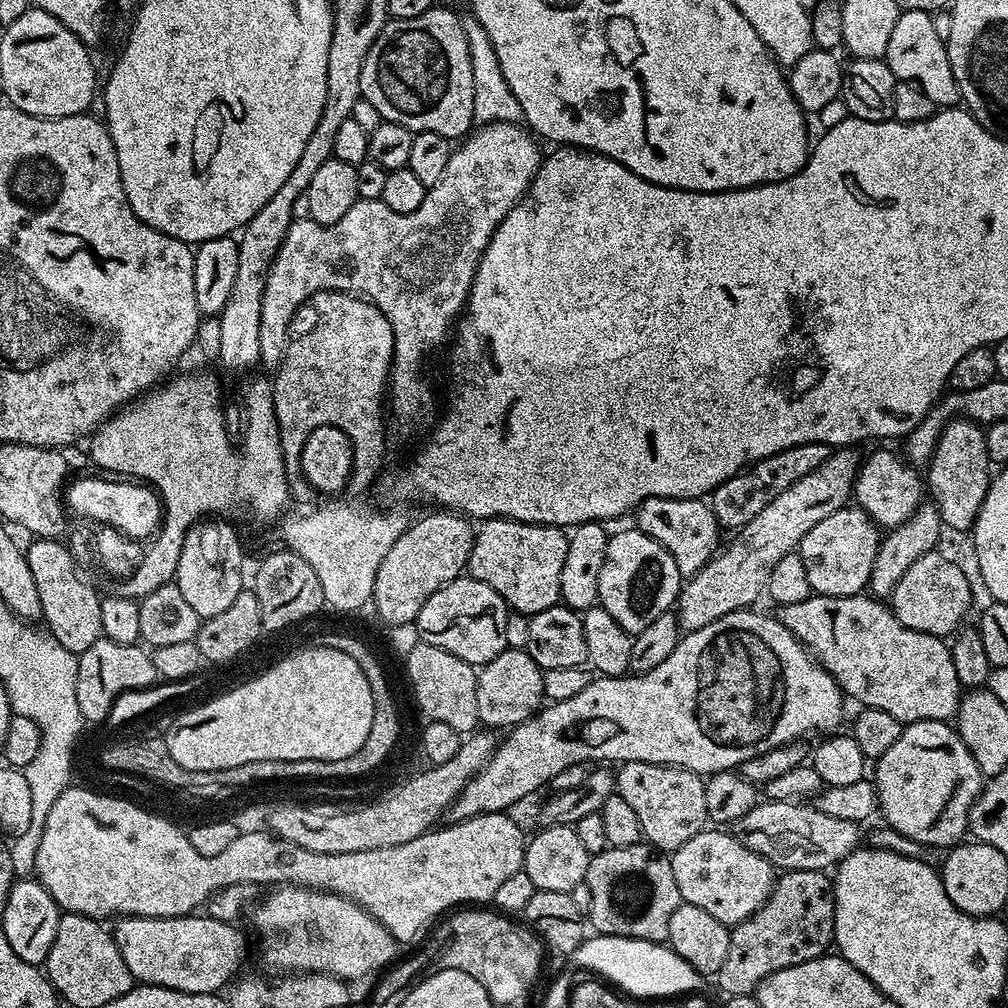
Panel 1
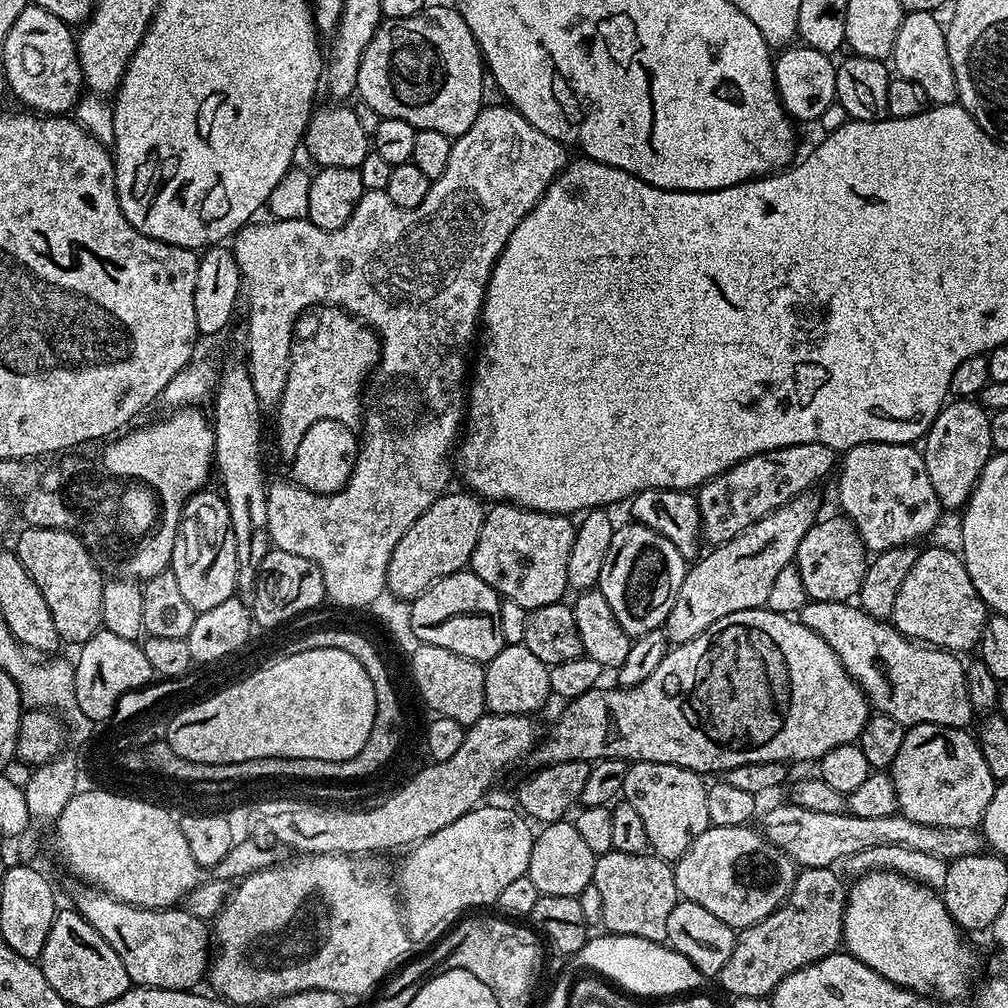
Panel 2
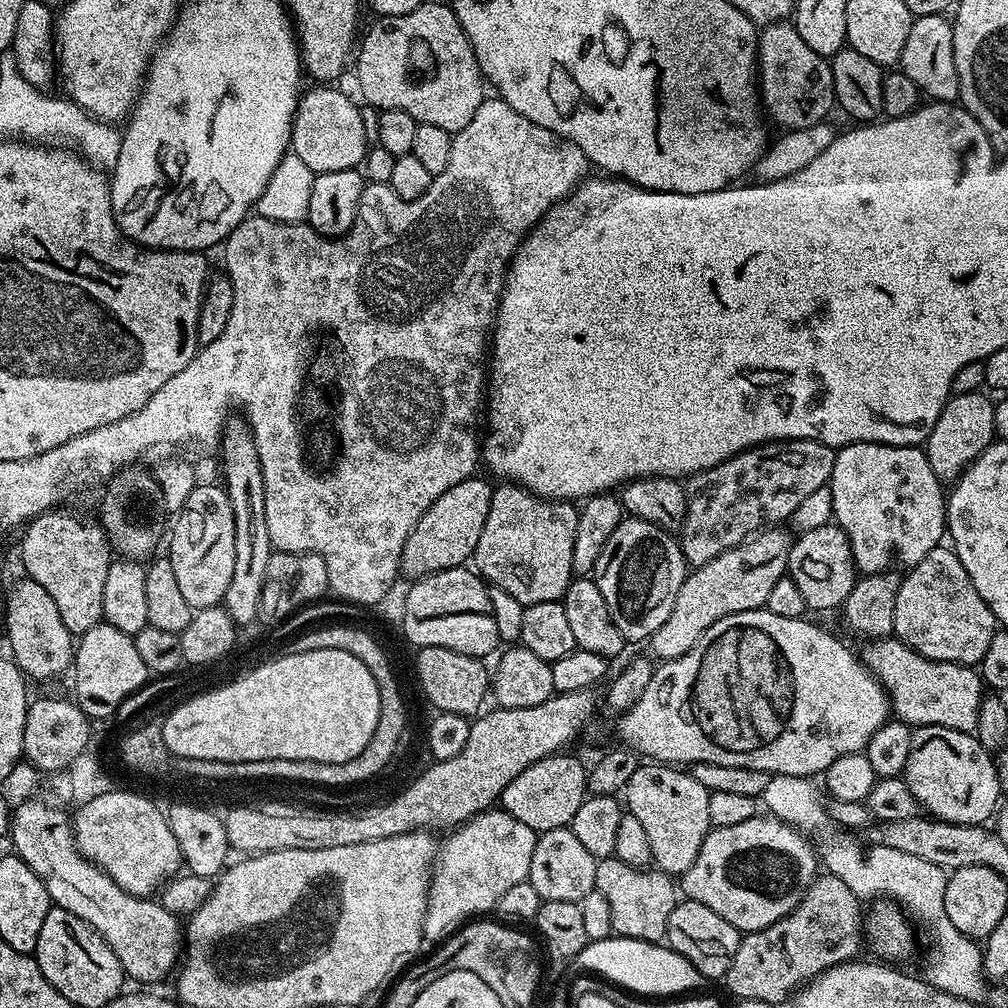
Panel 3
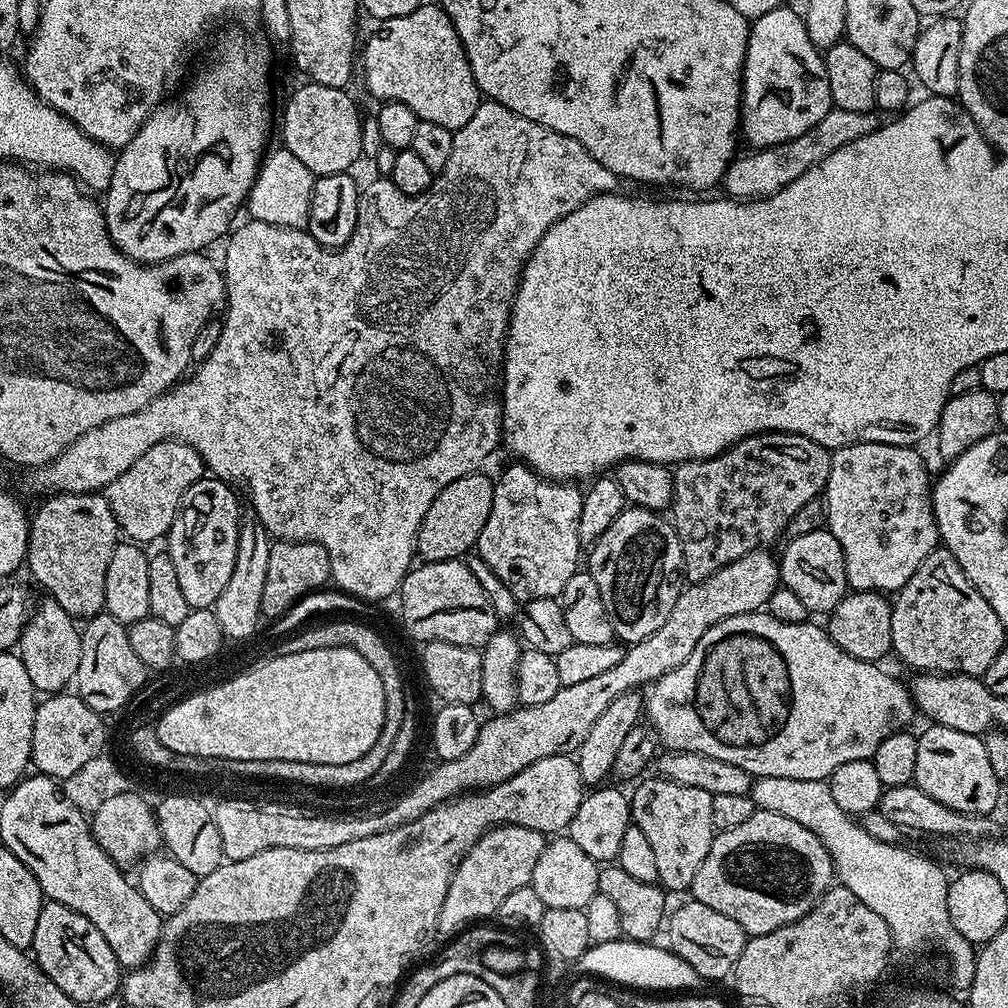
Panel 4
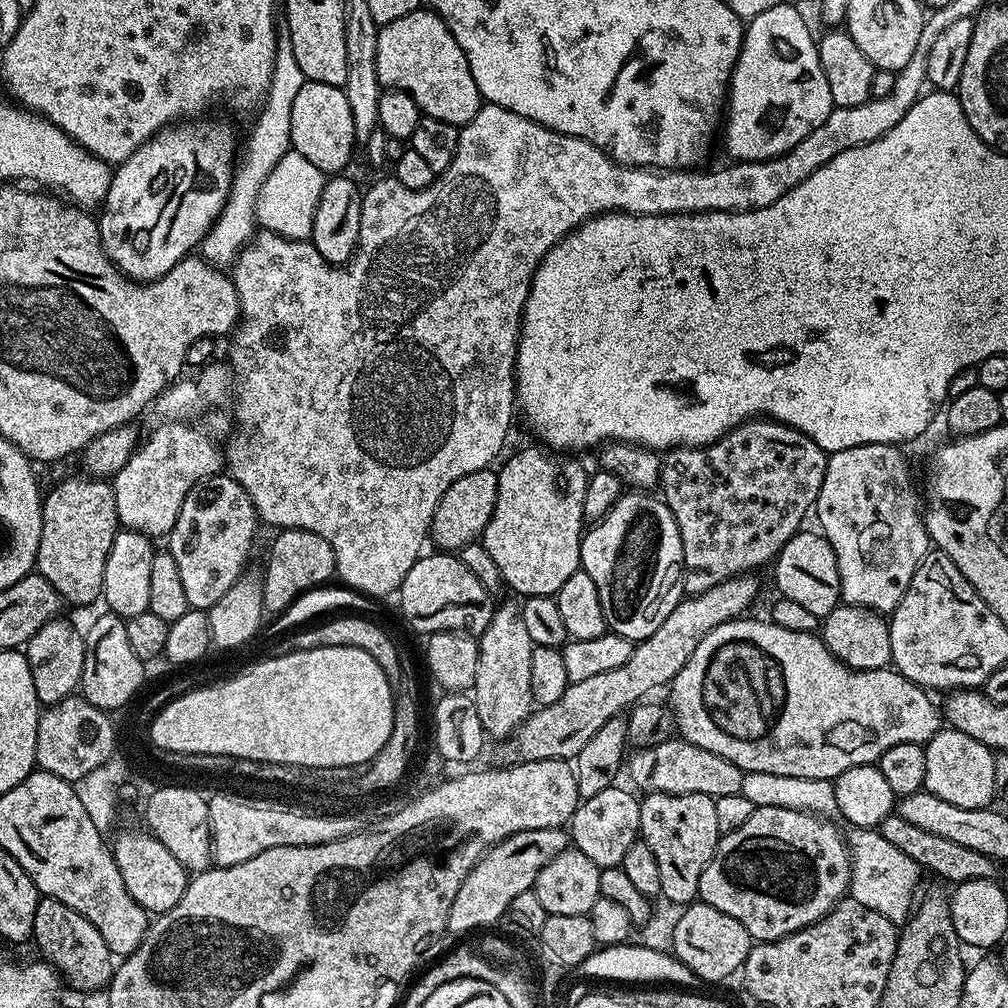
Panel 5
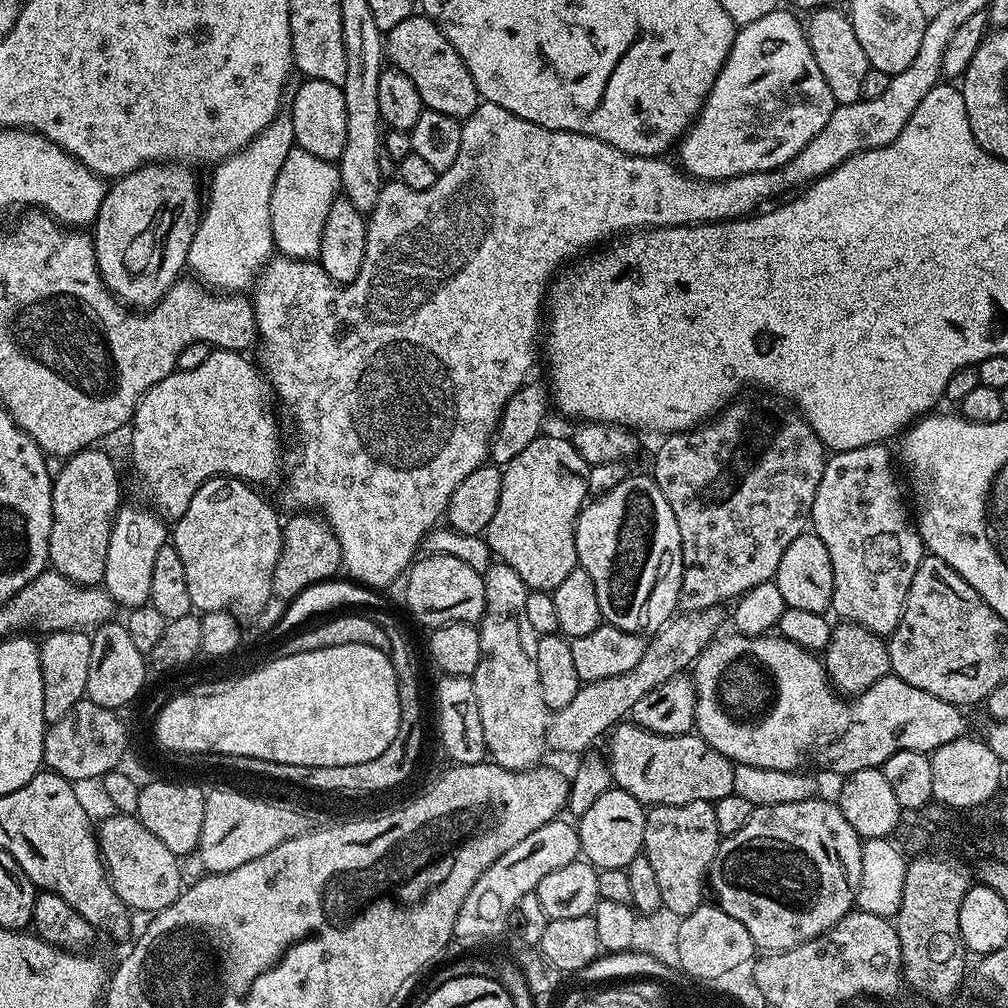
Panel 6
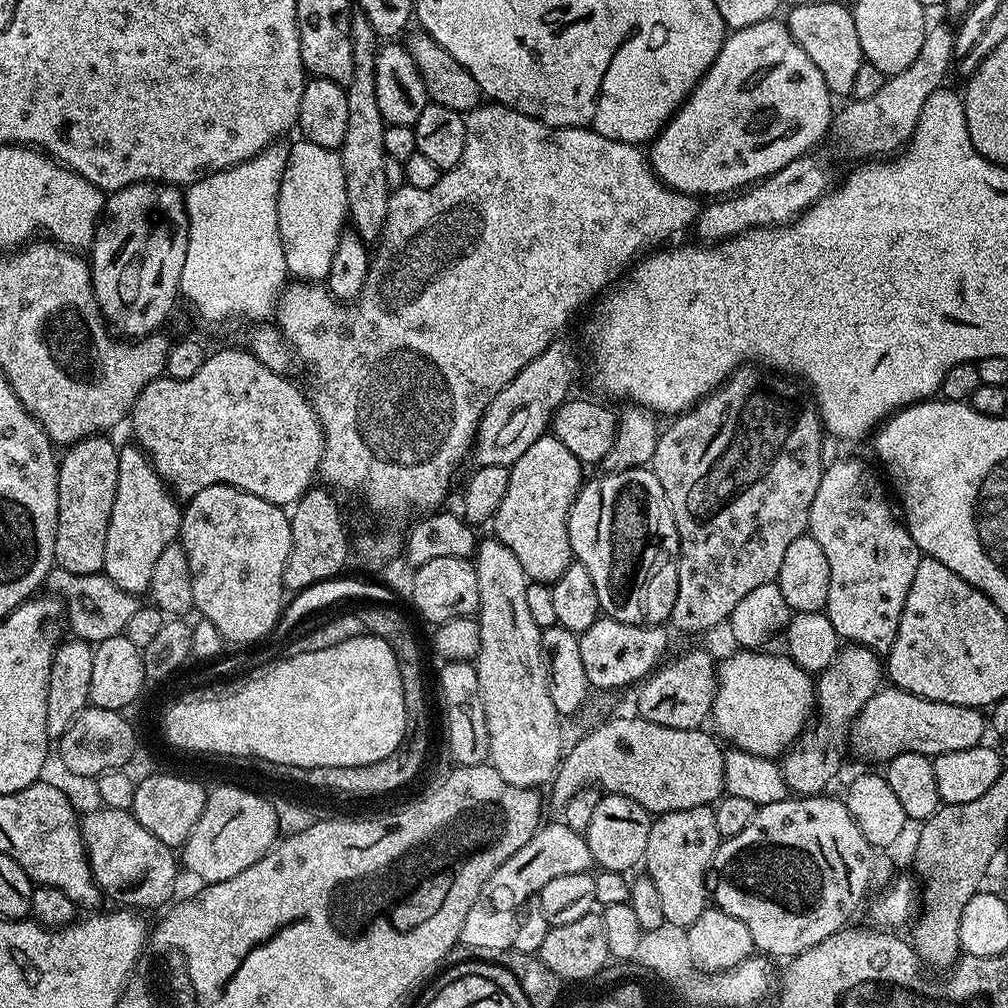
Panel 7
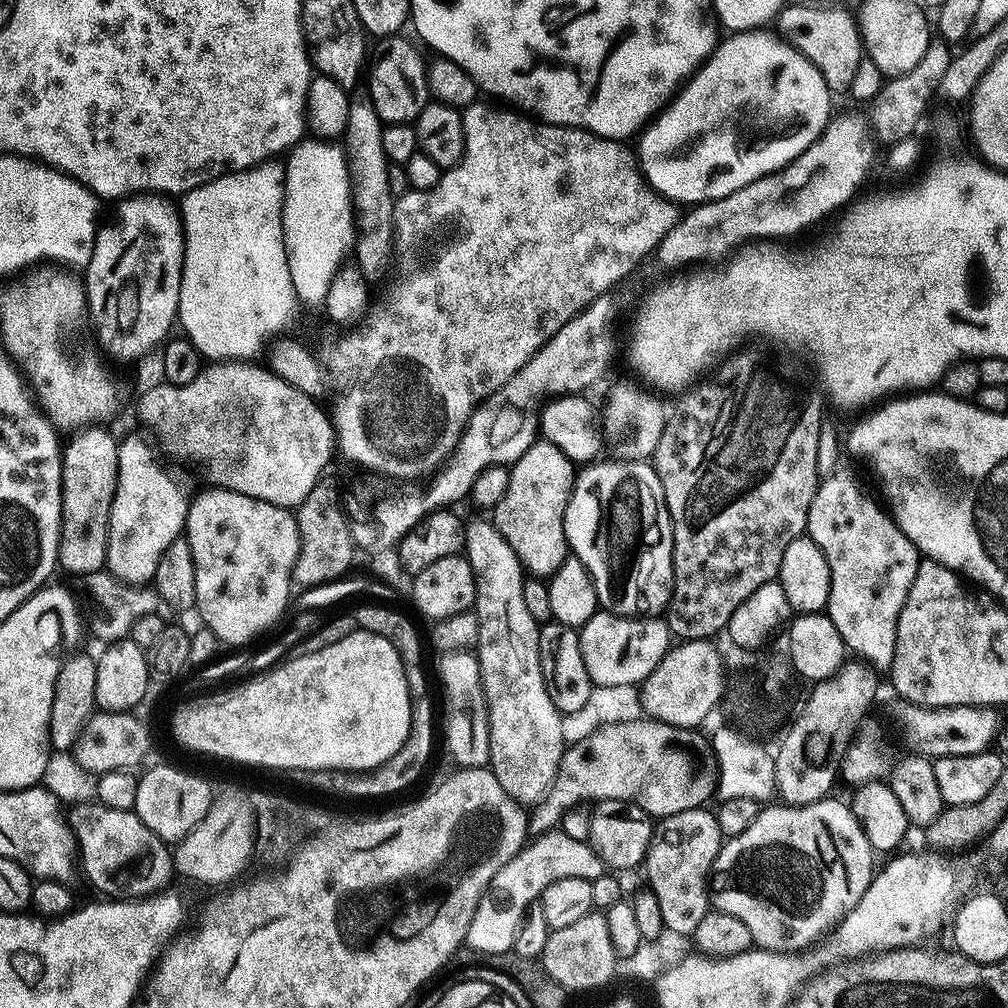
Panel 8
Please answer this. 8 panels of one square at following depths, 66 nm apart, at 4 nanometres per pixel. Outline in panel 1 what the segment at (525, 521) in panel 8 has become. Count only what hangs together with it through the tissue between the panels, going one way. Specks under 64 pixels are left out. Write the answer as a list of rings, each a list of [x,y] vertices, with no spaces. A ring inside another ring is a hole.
[[[499,518],[483,521],[483,523],[475,529],[472,537],[472,549],[470,550],[470,558],[468,559],[468,567],[466,569],[467,575],[472,576],[478,582],[486,582],[486,586],[493,588],[513,613],[527,617],[532,616],[536,612],[553,608],[556,604],[561,603],[560,587],[562,586],[562,566],[566,563],[568,538],[569,533],[565,531],[565,529],[555,528],[549,524],[527,524],[526,522],[518,522],[517,520],[502,520]]]

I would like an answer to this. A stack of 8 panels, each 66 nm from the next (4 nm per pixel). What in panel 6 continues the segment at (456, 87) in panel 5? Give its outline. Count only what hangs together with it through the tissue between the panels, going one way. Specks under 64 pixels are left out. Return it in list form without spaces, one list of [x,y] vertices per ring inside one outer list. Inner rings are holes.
[[[423,14],[407,16],[386,33],[386,56],[391,67],[414,82],[425,108],[463,121],[482,102],[480,92],[474,86],[474,78],[470,78],[470,70],[466,70],[466,62],[462,62],[458,50],[450,46],[439,26]]]

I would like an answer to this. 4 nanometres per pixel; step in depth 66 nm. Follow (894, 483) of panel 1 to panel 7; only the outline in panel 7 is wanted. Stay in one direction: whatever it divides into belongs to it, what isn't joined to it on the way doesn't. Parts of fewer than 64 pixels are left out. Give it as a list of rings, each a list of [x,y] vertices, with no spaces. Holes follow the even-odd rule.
[[[860,460],[831,461],[810,506],[808,532],[830,562],[826,615],[837,636],[886,654],[898,634],[906,594],[910,594],[922,553],[897,513],[892,513],[875,470]]]

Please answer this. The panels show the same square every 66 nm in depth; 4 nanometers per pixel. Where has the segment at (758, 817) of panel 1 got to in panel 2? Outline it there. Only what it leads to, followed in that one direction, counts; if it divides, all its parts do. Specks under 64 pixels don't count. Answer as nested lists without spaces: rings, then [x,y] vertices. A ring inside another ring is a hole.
[[[783,802],[765,814],[762,835],[775,848],[782,849],[801,869],[830,868],[839,865],[839,860],[844,860],[847,856],[856,856],[859,852],[867,854],[881,846],[922,850],[922,854],[934,854],[951,862],[963,856],[973,856],[986,844],[983,835],[970,828],[950,830],[922,826],[899,814],[886,818],[858,818],[847,810],[840,813],[816,813],[789,802]]]

